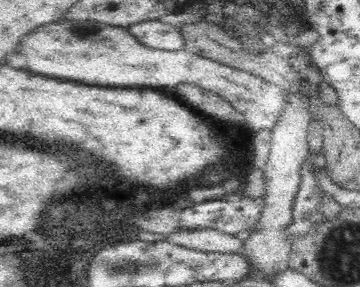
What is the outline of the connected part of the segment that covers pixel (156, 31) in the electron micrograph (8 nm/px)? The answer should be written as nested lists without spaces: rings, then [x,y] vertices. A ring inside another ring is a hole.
[[[149,20],[128,25],[127,32],[137,38],[145,47],[163,51],[177,51],[183,48],[183,36],[179,29],[158,20]]]

